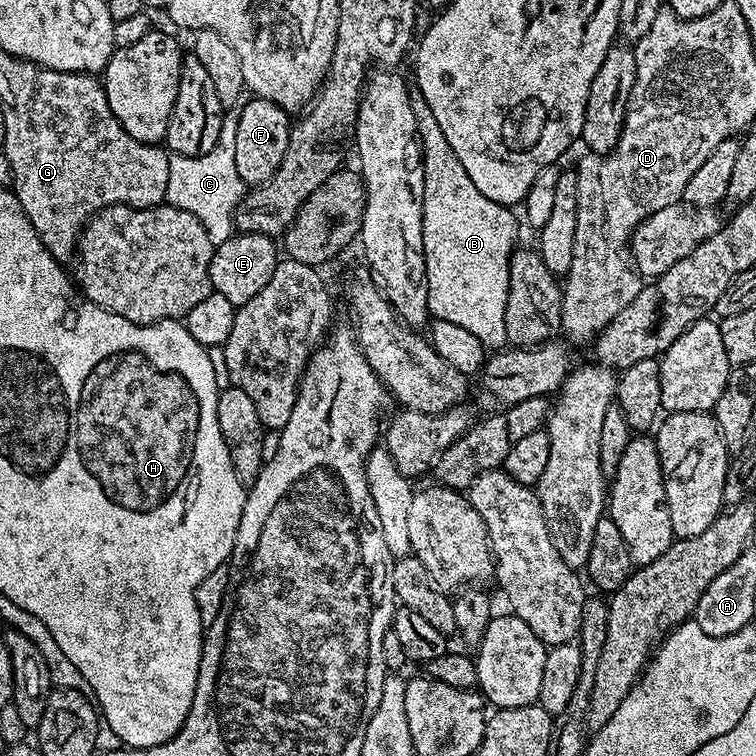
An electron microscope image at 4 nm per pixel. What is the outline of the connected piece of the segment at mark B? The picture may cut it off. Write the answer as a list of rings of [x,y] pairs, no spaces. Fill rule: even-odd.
[[[435,127],[433,134],[423,137],[423,147],[426,149],[426,167],[424,169],[424,221],[422,222],[422,242],[424,243],[424,257],[426,258],[426,282],[428,283],[428,310],[435,319],[446,319],[447,322],[454,322],[457,326],[470,331],[478,338],[478,342],[484,345],[488,350],[500,350],[505,347],[508,335],[506,334],[506,302],[508,301],[508,259],[512,256],[516,240],[516,216],[511,207],[499,204],[498,202],[490,202],[490,198],[486,198],[486,194],[482,194],[478,190],[478,186],[474,186],[474,182],[470,182],[470,178],[462,162],[458,160],[455,154],[450,150],[447,141],[440,128]]]

